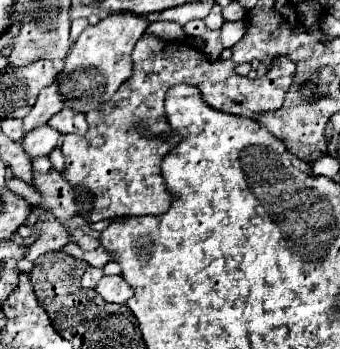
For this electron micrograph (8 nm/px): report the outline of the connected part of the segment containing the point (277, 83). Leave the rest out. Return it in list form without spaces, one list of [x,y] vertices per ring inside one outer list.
[[[141,36],[133,48],[133,74],[119,86],[115,96],[97,110],[87,112],[89,130],[83,136],[67,134],[61,152],[65,156],[65,178],[71,186],[89,190],[95,198],[91,220],[113,216],[163,214],[171,206],[171,194],[161,178],[161,158],[179,142],[165,120],[165,92],[177,84],[197,86],[203,100],[221,112],[255,118],[259,112],[277,110],[295,76],[295,62],[277,56],[263,78],[247,78],[235,72],[233,60],[215,62],[185,42],[165,42]]]

